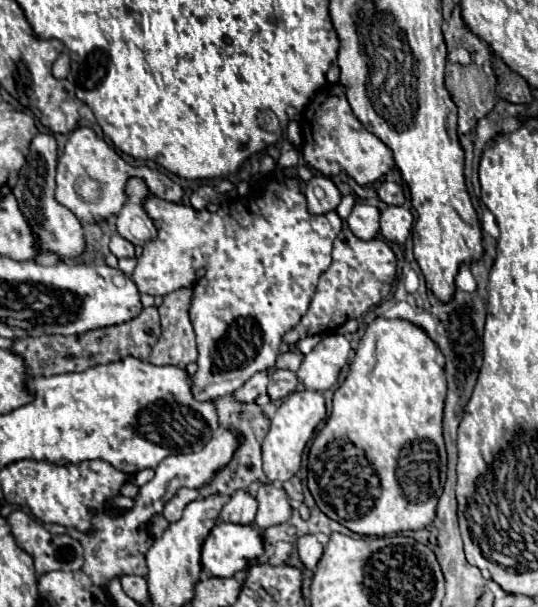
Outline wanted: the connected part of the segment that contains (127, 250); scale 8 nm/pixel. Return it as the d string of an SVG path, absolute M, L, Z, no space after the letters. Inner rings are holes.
M117 235L111 237L109 249L111 249L111 253L113 253L117 259L121 259L121 257L135 257L133 245L129 245L129 241L125 241L123 237L117 237Z

